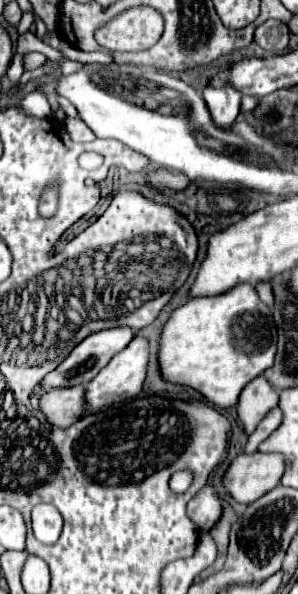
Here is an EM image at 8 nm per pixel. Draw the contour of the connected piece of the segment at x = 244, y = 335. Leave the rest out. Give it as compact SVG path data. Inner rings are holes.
M238 284L216 298L194 298L176 308L158 340L160 374L170 384L190 386L208 402L232 408L242 388L274 364L276 326L254 286Z

